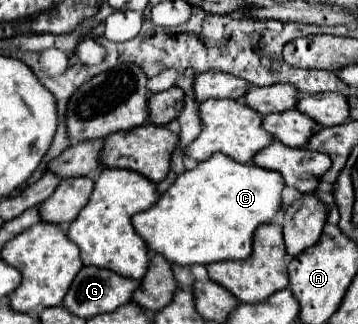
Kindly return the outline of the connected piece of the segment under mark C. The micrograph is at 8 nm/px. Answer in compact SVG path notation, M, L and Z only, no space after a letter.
M215 153L207 161L201 161L195 169L181 173L151 209L133 215L133 227L147 241L151 251L163 253L165 259L175 265L209 265L227 259L247 259L253 253L253 233L257 227L271 223L281 211L283 187L285 183L281 181L281 173L261 169L253 163L239 163L223 153Z

